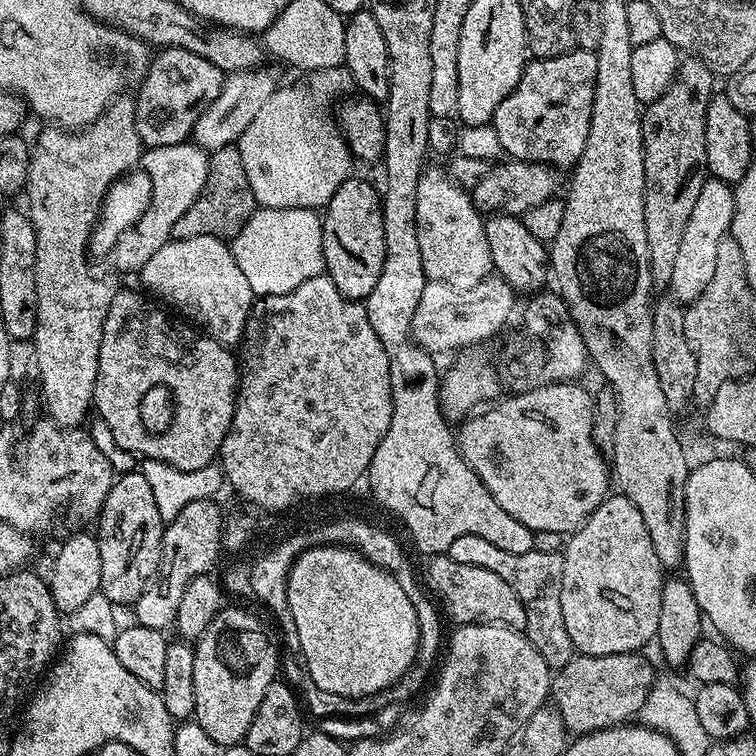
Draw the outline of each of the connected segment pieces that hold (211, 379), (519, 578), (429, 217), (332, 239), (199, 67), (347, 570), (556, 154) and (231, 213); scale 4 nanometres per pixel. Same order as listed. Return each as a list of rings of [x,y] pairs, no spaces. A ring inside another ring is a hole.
[[[117,291],[116,296],[110,302],[110,310],[106,310],[106,318],[102,326],[102,346],[98,350],[98,378],[92,399],[95,415],[98,414],[104,419],[104,424],[108,427],[109,434],[112,435],[111,443],[115,447],[126,450],[137,458],[160,460],[180,471],[202,470],[203,467],[211,465],[219,457],[222,442],[229,430],[232,429],[232,419],[236,409],[236,390],[240,382],[238,360],[231,347],[220,344],[213,336],[206,336],[203,332],[179,319],[171,320],[167,316],[169,313],[163,307],[157,306],[147,295],[144,296],[139,296],[136,292]]]
[[[462,534],[462,538],[454,538],[454,542],[450,542],[446,554],[454,558],[454,562],[462,562],[466,566],[482,566],[498,574],[498,578],[502,578],[502,582],[506,582],[506,586],[510,586],[510,590],[518,594],[526,610],[528,641],[536,647],[538,654],[542,654],[542,658],[546,658],[549,668],[562,669],[572,660],[574,649],[570,642],[570,634],[566,631],[566,621],[562,618],[564,558],[560,552],[542,554],[533,550],[526,554],[509,554],[507,550],[486,542],[486,538],[478,538],[478,534]]]
[[[425,167],[424,173],[418,178],[418,210],[416,211],[416,225],[418,226],[418,247],[422,254],[422,270],[428,280],[446,282],[455,288],[469,288],[478,282],[482,282],[493,271],[492,259],[490,258],[490,246],[486,242],[486,230],[484,229],[485,217],[481,215],[475,204],[472,203],[471,195],[461,188],[447,171],[440,168]]]
[[[349,178],[334,190],[322,212],[324,233],[322,250],[324,251],[324,272],[338,286],[346,298],[368,299],[370,290],[382,274],[384,261],[384,231],[382,230],[382,196],[368,180]]]
[[[160,48],[153,55],[146,78],[134,96],[134,122],[141,145],[144,148],[157,148],[185,143],[191,137],[192,127],[196,125],[198,106],[220,92],[224,77],[225,73],[220,72],[214,62],[206,62],[206,58],[190,54],[190,50]]]
[[[321,544],[314,548],[308,548],[305,552],[301,552],[300,557],[292,563],[292,568],[288,572],[288,605],[290,614],[294,614],[294,635],[296,635],[297,642],[300,643],[300,652],[304,655],[308,676],[312,679],[311,683],[315,687],[326,690],[330,694],[349,696],[350,698],[378,694],[394,682],[398,682],[398,678],[402,678],[402,674],[414,663],[420,640],[418,614],[415,613],[414,606],[411,605],[411,598],[406,594],[405,585],[396,581],[395,578],[397,577],[391,571],[372,564],[362,553],[354,551],[353,548],[335,544]]]
[[[573,50],[545,60],[529,59],[520,75],[518,86],[514,86],[507,98],[494,110],[491,126],[498,134],[501,149],[513,160],[529,160],[535,164],[547,164],[557,170],[571,169],[586,150],[586,138],[590,134],[590,118],[594,102],[594,82],[598,74],[595,51]]]
[[[227,144],[211,153],[208,157],[208,177],[194,206],[174,222],[173,240],[186,238],[202,238],[213,236],[222,241],[238,235],[242,226],[256,212],[258,205],[254,198],[254,190],[250,190],[250,181],[246,178],[246,169],[242,166],[242,154],[236,144]]]

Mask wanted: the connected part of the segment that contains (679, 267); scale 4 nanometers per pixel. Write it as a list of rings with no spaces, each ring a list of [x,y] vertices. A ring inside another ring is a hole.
[[[715,178],[705,179],[702,194],[698,194],[698,202],[694,202],[694,210],[690,210],[690,222],[686,222],[686,234],[682,234],[682,246],[678,246],[678,258],[674,261],[670,292],[681,305],[691,304],[702,294],[702,290],[706,290],[706,286],[710,286],[710,278],[714,278],[718,242],[729,235],[735,205],[733,185]]]

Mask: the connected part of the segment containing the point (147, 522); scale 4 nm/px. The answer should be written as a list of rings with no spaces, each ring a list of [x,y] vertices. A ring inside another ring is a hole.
[[[140,470],[125,472],[113,479],[112,489],[98,517],[99,524],[100,529],[95,529],[94,532],[98,542],[100,565],[102,566],[99,593],[105,596],[113,606],[135,605],[136,600],[142,594],[142,590],[146,590],[146,586],[155,576],[160,565],[160,551],[162,550],[165,525],[165,520],[158,512],[157,503],[154,502],[153,491],[150,490],[150,485]]]

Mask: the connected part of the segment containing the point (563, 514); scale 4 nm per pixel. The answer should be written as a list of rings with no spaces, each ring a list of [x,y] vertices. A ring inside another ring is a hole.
[[[553,382],[544,384],[542,387],[535,388],[529,392],[517,392],[509,395],[509,397],[509,400],[502,401],[497,408],[492,408],[493,406],[485,407],[483,410],[467,417],[459,425],[459,428],[461,427],[460,432],[458,428],[460,454],[463,456],[464,461],[472,467],[474,474],[478,474],[478,478],[482,478],[486,490],[490,490],[490,494],[494,494],[494,502],[498,502],[498,506],[502,506],[502,510],[506,510],[506,514],[518,518],[518,522],[522,522],[522,526],[526,526],[534,533],[542,530],[554,530],[555,532],[571,534],[588,519],[589,514],[604,501],[604,497],[609,495],[610,492],[610,468],[592,437],[592,427],[594,426],[593,393],[591,391],[588,393],[580,385],[580,382]]]

